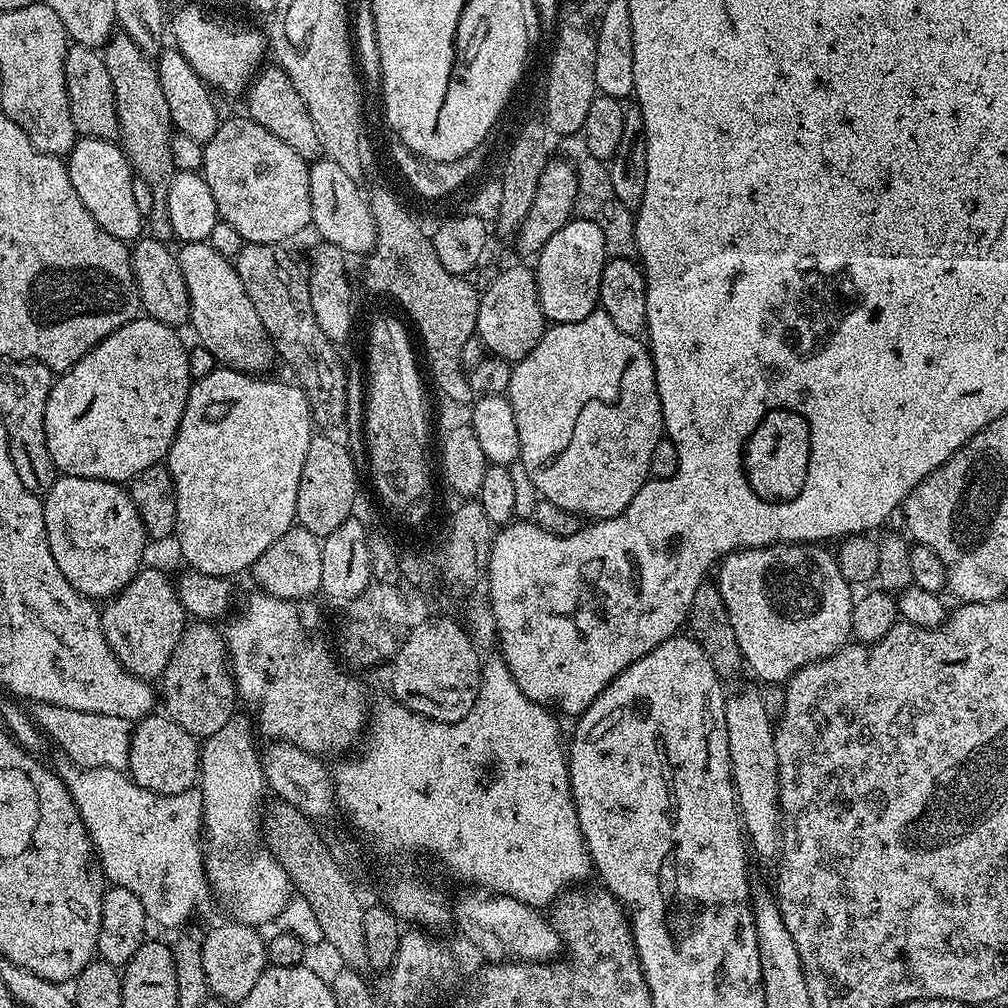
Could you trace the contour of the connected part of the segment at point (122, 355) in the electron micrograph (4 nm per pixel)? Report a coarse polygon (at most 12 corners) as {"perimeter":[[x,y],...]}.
{"perimeter":[[137,318],[53,383],[57,473],[161,463],[194,383],[171,324]]}

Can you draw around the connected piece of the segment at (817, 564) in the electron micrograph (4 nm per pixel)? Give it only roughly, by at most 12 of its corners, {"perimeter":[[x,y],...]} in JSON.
{"perimeter":[[816,542],[742,548],[718,587],[746,668],[783,685],[852,636]]}

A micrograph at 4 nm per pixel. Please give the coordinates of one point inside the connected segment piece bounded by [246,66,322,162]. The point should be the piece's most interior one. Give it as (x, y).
(272, 101)

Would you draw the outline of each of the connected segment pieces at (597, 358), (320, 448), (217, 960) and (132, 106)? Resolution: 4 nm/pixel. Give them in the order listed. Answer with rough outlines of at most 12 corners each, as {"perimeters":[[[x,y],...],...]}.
{"perimeters":[[[597,310],[512,364],[518,463],[592,522],[666,436],[652,353]],[[313,435],[295,523],[329,536],[353,515],[356,464]],[[250,924],[202,937],[213,997],[239,1002],[269,967],[268,945]],[[116,34],[102,55],[118,143],[150,186],[146,228],[173,239],[172,119],[156,65]]]}

